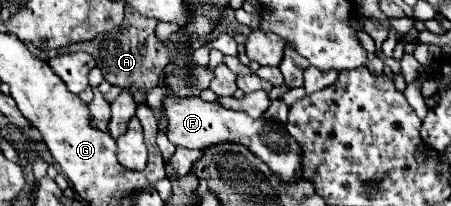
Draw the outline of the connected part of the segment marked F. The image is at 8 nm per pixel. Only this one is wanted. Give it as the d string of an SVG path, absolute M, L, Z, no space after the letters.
M157 86L145 94L145 104L155 114L165 114L167 118L167 138L175 146L183 148L205 148L219 142L239 142L245 144L255 156L259 156L281 180L303 178L301 160L299 160L299 144L289 136L285 128L275 128L271 120L259 118L253 120L243 112L233 112L221 108L217 102L205 102L201 98L181 98L171 96L171 88Z

